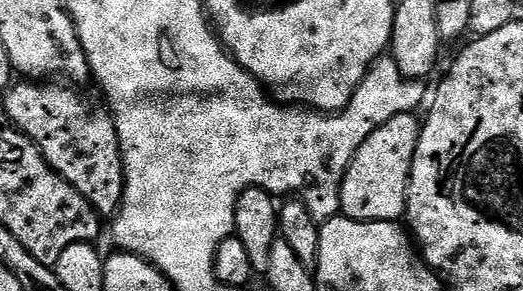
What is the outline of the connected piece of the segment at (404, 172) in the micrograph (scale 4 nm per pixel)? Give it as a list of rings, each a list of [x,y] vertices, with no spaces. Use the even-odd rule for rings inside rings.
[[[416,113],[400,114],[383,124],[355,152],[341,182],[341,214],[360,222],[397,222],[405,218],[405,201],[422,123]]]

